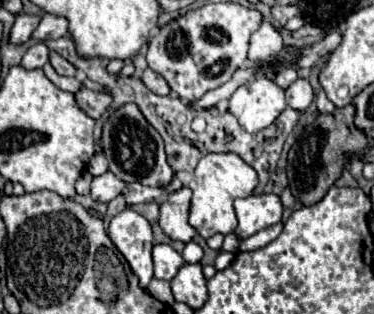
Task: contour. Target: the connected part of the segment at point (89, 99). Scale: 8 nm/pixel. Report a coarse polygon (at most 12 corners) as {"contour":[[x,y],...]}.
{"contour":[[87,90],[75,92],[75,104],[91,118],[99,118],[111,96]]}

